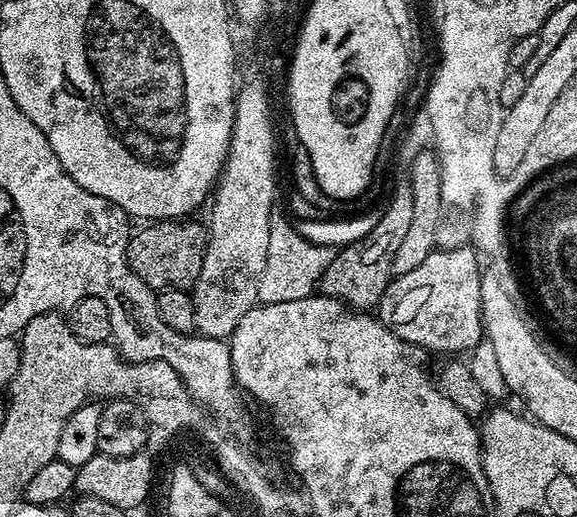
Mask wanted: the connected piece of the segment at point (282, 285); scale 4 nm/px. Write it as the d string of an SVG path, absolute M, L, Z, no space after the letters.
M279 211L272 212L265 271L261 271L261 283L257 283L258 304L293 303L296 295L314 294L323 272L327 270L329 263L333 263L336 252L337 249L333 246L317 246L306 241L291 221L287 222Z

